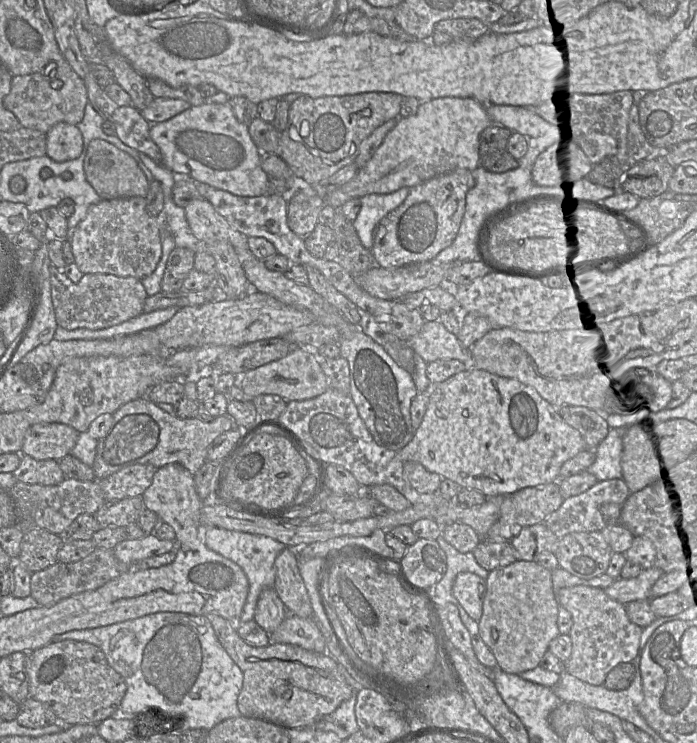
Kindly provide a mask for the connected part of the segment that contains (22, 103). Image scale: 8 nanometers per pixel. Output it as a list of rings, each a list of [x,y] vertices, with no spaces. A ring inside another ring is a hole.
[[[64,57],[49,62],[37,73],[13,76],[11,90],[3,99],[4,106],[16,116],[21,126],[42,133],[47,133],[59,122],[78,125],[88,102],[85,85]]]

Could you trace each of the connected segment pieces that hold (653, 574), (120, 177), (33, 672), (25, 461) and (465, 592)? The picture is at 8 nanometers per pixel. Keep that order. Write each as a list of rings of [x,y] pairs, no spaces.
[[[654,566],[642,570],[641,573],[631,579],[619,578],[604,591],[607,596],[623,605],[632,601],[649,600],[652,586],[665,573]]]
[[[93,139],[90,141],[84,159],[84,173],[88,183],[104,200],[145,198],[149,190],[149,182],[135,159],[105,140]]]
[[[75,640],[50,642],[29,653],[27,674],[29,677],[29,697],[50,705],[60,724],[99,724],[113,716],[127,690],[125,680],[110,666],[99,647]]]
[[[21,455],[20,464],[12,473],[17,481],[27,484],[57,485],[65,479],[58,461],[36,460],[28,455]]]
[[[469,572],[459,573],[453,582],[453,596],[476,622],[482,617],[486,589],[486,580]]]

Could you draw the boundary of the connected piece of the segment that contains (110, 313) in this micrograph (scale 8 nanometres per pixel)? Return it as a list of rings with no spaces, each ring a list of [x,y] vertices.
[[[50,265],[51,296],[57,325],[74,330],[100,330],[119,325],[143,313],[148,294],[141,281],[134,277],[111,274],[83,274],[78,283],[72,282],[63,271]]]

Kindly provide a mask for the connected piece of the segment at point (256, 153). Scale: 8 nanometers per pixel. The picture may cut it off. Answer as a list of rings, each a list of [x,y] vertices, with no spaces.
[[[206,100],[200,106],[191,106],[169,120],[151,124],[150,137],[161,151],[162,165],[178,177],[188,176],[194,181],[242,197],[262,196],[270,191],[271,180],[261,168],[260,150],[249,134],[249,126],[237,120],[227,103],[218,104]]]

